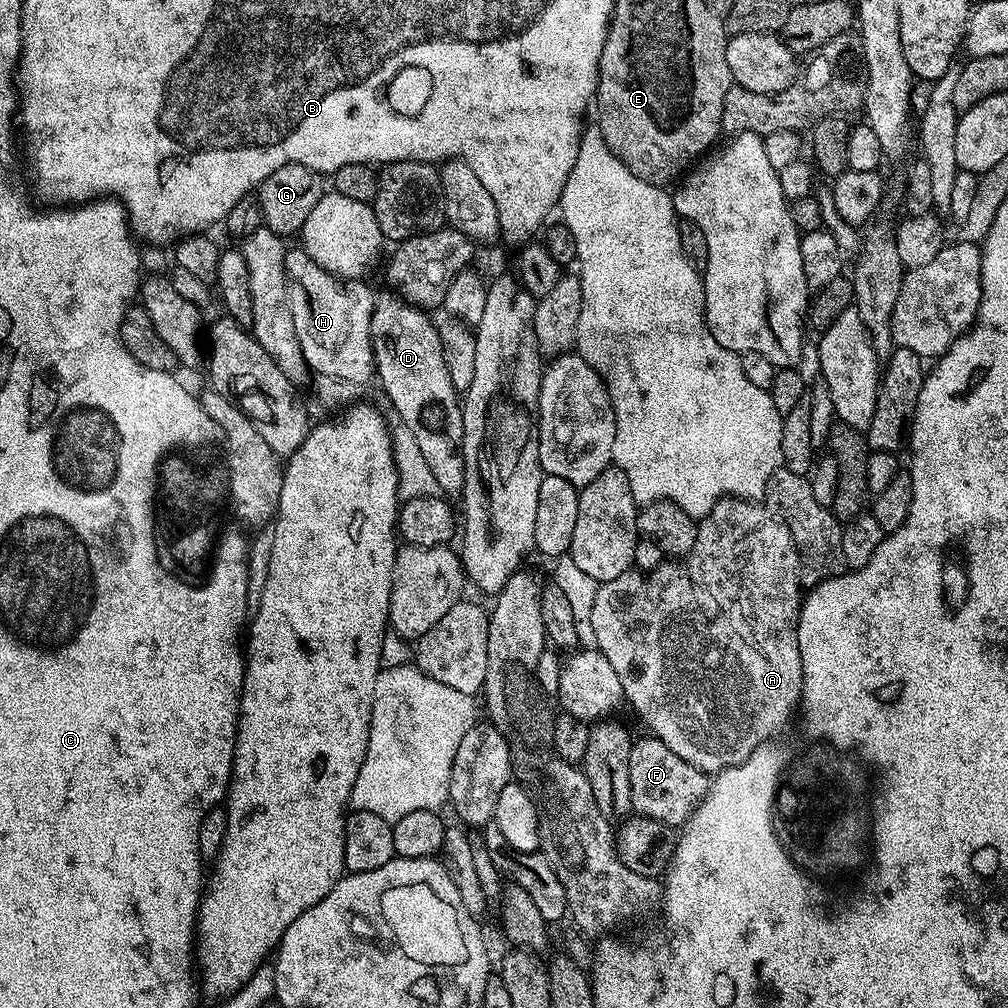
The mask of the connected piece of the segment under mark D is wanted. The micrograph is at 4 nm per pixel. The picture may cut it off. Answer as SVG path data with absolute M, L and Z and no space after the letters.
M384 290L375 297L372 307L370 334L372 335L372 367L375 379L380 379L380 388L386 399L397 412L399 423L410 430L418 450L422 450L422 459L429 464L434 478L438 478L441 493L464 491L464 458L460 454L460 440L464 437L464 414L461 401L453 390L451 378L444 365L444 347L440 341L440 328L431 320L425 309L408 304L394 291Z

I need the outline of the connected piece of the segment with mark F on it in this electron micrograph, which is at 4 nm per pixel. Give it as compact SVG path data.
M645 735L645 740L637 739L630 750L630 794L632 795L632 812L645 816L647 820L656 820L665 826L683 826L692 817L692 812L704 800L708 793L709 777L690 762L678 758L674 750L670 750L655 736Z

